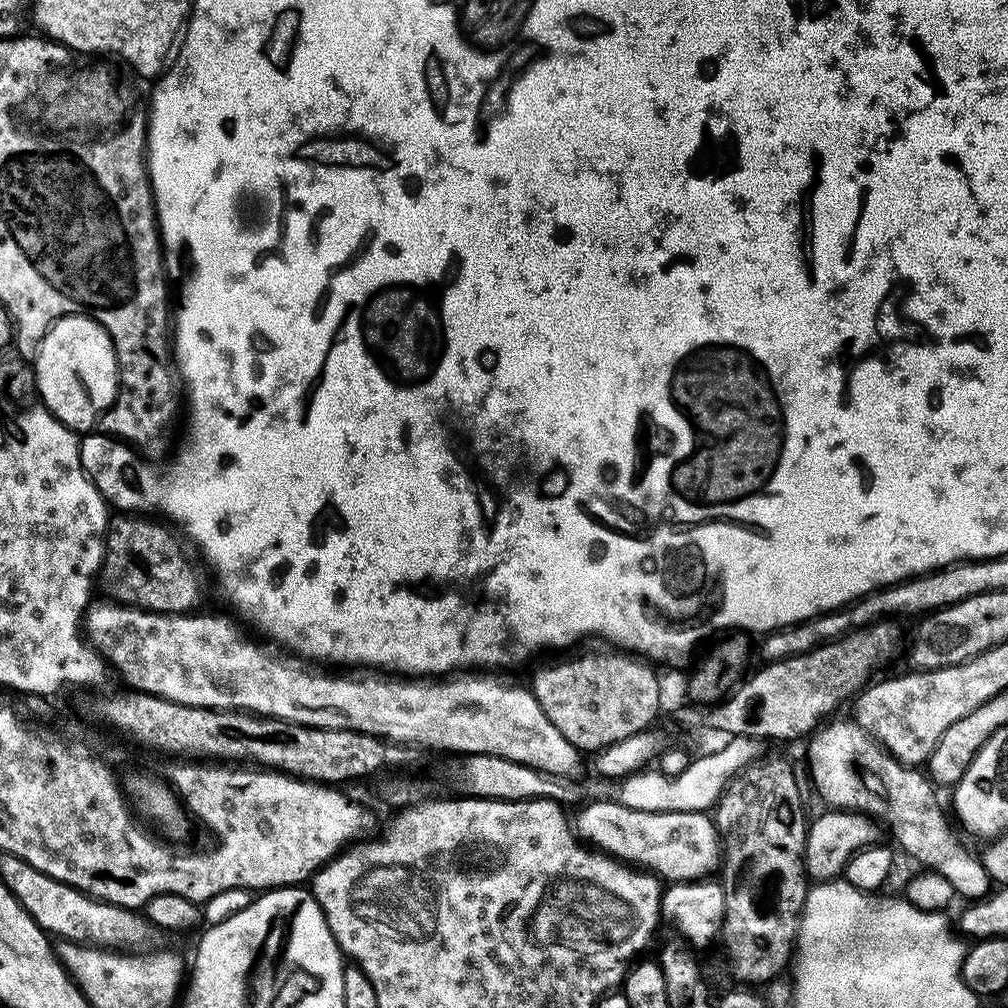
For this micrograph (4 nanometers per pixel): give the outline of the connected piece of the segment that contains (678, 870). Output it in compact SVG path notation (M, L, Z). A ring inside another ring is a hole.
M615 799L609 800L596 800L593 804L585 803L579 809L580 813L576 816L576 824L574 820L574 832L581 841L587 842L593 849L599 850L601 853L607 854L617 861L623 862L629 866L639 866L641 869L647 870L657 877L663 878L668 882L687 882L690 880L699 880L707 877L709 874L717 871L718 865L722 860L722 852L718 847L718 837L714 827L713 819L709 816L707 811L702 812L643 812L642 810L634 810L633 808L626 807L625 804L617 802Z

